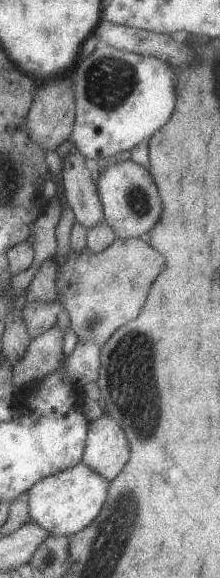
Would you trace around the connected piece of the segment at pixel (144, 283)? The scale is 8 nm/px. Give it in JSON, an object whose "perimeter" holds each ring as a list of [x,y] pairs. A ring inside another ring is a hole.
{"perimeter":[[[117,238],[98,253],[88,246],[80,253],[70,247],[65,262],[59,267],[57,288],[78,342],[94,342],[103,346],[122,325],[136,319],[142,313],[142,305],[146,305],[152,283],[164,267],[166,257],[144,239]]]}

